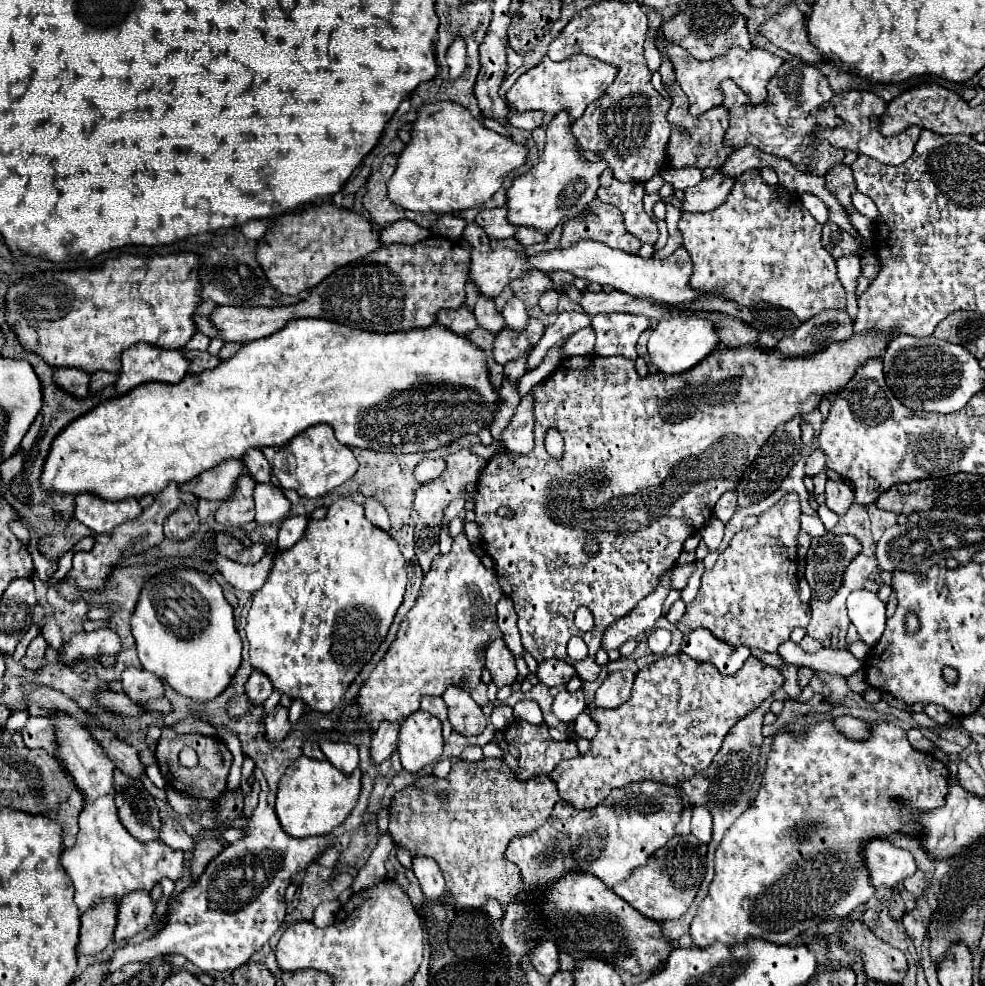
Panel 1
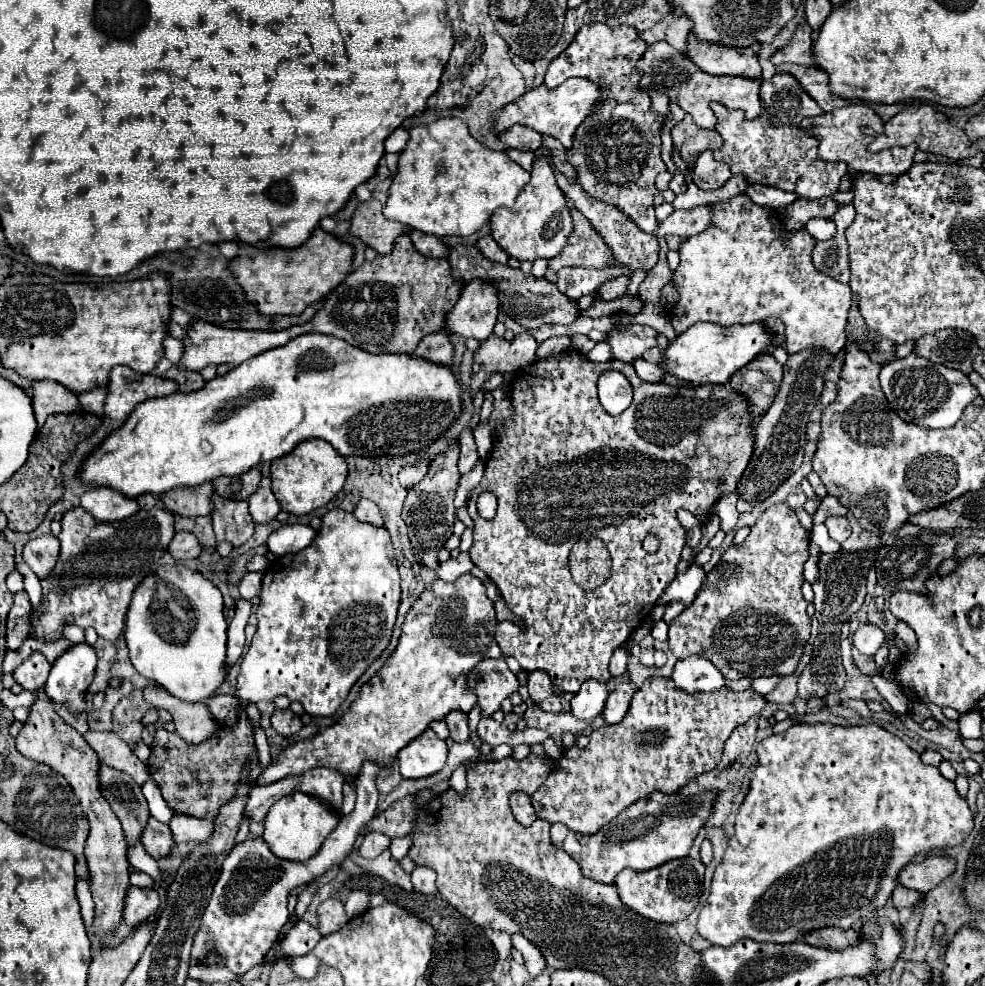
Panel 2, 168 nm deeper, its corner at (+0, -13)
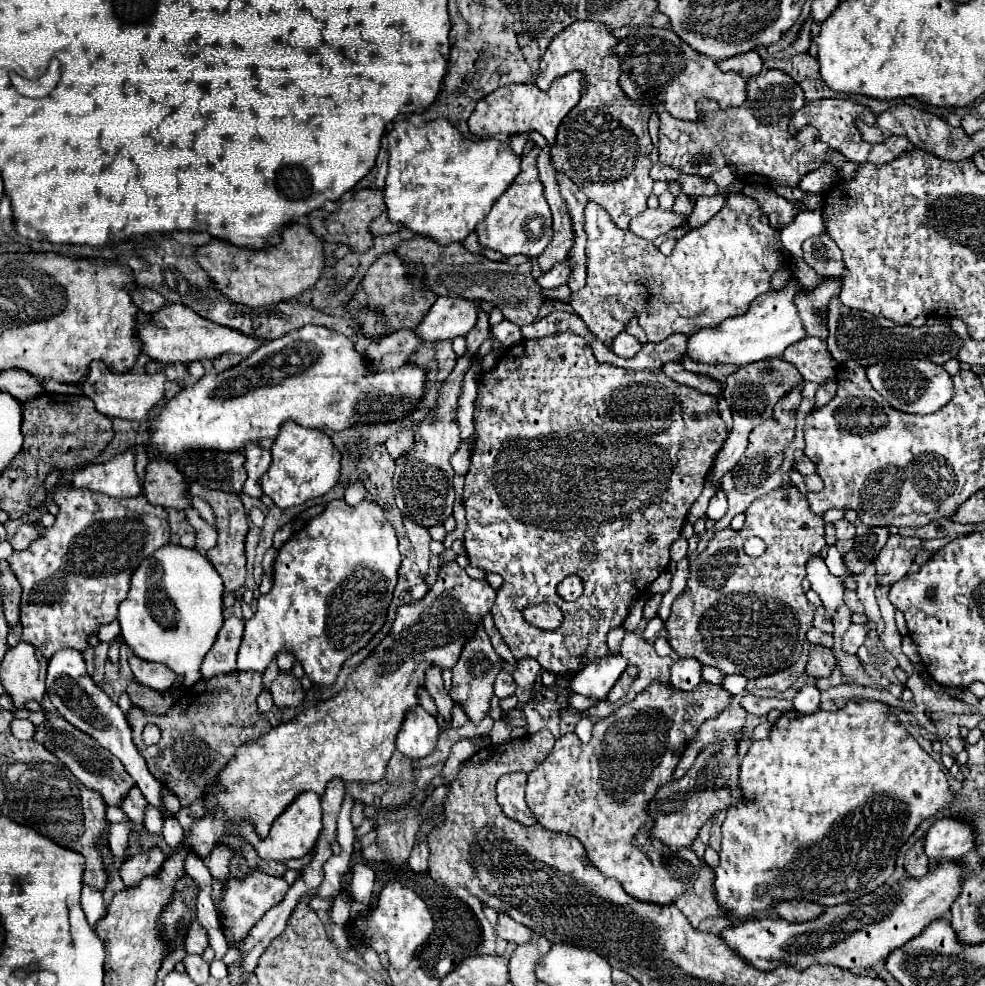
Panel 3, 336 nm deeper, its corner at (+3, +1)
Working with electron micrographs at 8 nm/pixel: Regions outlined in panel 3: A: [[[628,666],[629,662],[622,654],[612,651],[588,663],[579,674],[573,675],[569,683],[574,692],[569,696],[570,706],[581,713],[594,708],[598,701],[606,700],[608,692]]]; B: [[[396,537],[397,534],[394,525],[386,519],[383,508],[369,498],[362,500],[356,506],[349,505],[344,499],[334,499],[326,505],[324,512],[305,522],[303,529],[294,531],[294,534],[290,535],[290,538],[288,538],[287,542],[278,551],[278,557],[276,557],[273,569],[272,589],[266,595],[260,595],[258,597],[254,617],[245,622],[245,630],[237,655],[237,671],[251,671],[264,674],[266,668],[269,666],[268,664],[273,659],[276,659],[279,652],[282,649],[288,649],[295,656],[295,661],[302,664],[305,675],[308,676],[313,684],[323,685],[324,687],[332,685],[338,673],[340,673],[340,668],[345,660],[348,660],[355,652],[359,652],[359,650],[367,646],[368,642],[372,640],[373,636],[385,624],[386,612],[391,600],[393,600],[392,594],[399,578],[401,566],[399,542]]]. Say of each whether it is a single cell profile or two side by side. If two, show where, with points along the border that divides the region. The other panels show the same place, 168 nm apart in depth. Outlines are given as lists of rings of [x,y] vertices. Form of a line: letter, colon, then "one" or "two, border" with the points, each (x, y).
A: two, border (574, 693), (582, 693), (599, 700)
B: one

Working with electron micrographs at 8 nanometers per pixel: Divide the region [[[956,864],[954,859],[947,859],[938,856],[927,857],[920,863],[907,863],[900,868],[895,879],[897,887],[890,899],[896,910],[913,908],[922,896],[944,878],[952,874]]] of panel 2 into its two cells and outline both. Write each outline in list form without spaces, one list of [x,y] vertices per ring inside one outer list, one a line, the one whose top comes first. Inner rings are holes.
[[[938,856],[927,857],[920,863],[907,863],[900,868],[895,879],[896,885],[903,885],[905,888],[915,889],[916,892],[925,895],[944,878],[952,874],[956,864],[954,859],[947,859]]]
[[[903,885],[895,887],[890,899],[893,901],[893,906],[896,910],[903,910],[903,908],[913,908],[917,902],[922,899],[922,894],[916,892],[915,889],[905,888]]]

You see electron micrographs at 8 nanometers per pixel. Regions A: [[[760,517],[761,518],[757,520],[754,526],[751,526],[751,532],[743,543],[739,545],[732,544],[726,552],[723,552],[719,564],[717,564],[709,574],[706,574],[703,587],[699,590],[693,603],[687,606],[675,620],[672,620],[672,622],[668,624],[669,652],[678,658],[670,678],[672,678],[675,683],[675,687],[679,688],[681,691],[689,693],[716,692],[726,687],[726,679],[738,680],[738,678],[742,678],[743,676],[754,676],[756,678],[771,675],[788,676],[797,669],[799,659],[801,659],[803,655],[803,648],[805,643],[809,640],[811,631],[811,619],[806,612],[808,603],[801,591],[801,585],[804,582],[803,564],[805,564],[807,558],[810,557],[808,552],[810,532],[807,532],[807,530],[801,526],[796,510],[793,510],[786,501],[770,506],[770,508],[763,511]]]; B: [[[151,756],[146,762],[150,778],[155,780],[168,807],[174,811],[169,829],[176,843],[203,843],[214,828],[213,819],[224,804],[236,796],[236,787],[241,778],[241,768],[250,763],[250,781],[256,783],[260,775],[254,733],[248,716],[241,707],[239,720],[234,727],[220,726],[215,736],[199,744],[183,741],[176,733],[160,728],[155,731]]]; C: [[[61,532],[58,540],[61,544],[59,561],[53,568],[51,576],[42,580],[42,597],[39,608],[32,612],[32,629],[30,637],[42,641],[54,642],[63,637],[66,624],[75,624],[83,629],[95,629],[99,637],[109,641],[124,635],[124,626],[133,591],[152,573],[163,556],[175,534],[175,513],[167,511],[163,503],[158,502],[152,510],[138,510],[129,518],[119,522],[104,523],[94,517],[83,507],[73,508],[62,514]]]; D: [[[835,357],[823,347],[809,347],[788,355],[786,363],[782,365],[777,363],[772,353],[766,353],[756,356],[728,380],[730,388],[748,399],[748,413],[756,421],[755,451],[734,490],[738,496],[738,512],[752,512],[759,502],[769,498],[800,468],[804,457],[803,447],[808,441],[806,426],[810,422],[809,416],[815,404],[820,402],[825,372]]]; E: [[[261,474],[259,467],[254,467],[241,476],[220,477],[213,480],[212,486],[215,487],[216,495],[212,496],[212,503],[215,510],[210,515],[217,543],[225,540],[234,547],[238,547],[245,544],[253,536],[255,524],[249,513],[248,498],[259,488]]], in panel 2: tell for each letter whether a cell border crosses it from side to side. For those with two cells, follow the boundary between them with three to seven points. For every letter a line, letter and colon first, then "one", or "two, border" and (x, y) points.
A: two, border (678, 659), (701, 652), (726, 678)
B: two, border (174, 813), (186, 813), (211, 820)
C: one
D: two, border (783, 365), (778, 390), (774, 394), (770, 405), (756, 421)
E: two, border (216, 495), (218, 494), (230, 499), (245, 499), (247, 501)

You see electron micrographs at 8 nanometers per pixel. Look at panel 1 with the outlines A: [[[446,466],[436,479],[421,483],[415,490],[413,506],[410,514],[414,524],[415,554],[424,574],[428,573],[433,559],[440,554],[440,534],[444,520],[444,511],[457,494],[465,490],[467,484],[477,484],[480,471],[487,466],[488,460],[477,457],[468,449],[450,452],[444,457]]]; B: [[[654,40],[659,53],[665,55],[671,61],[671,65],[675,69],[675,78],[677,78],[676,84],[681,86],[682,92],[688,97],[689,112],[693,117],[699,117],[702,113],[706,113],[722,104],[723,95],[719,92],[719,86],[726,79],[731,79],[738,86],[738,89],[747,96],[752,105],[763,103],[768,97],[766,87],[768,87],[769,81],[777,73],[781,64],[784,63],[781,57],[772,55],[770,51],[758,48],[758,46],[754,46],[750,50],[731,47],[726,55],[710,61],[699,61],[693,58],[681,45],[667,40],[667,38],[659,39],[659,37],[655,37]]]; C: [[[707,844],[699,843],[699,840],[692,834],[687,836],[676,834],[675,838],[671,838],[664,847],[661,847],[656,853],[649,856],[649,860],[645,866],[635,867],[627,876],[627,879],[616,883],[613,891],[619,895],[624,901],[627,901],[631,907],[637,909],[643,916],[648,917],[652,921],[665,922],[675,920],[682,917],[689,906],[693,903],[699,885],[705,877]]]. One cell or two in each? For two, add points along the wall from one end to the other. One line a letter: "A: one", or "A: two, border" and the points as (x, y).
A: one
B: one
C: one

